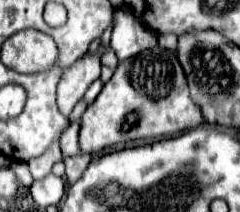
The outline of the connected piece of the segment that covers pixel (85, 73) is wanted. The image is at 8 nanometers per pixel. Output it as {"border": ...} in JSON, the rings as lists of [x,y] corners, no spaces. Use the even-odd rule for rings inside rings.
{"border":[[[88,53],[72,67],[66,67],[62,71],[60,83],[58,83],[58,107],[65,116],[69,116],[74,109],[74,105],[82,99],[86,89],[90,87],[92,81],[100,77],[100,53]]]}

